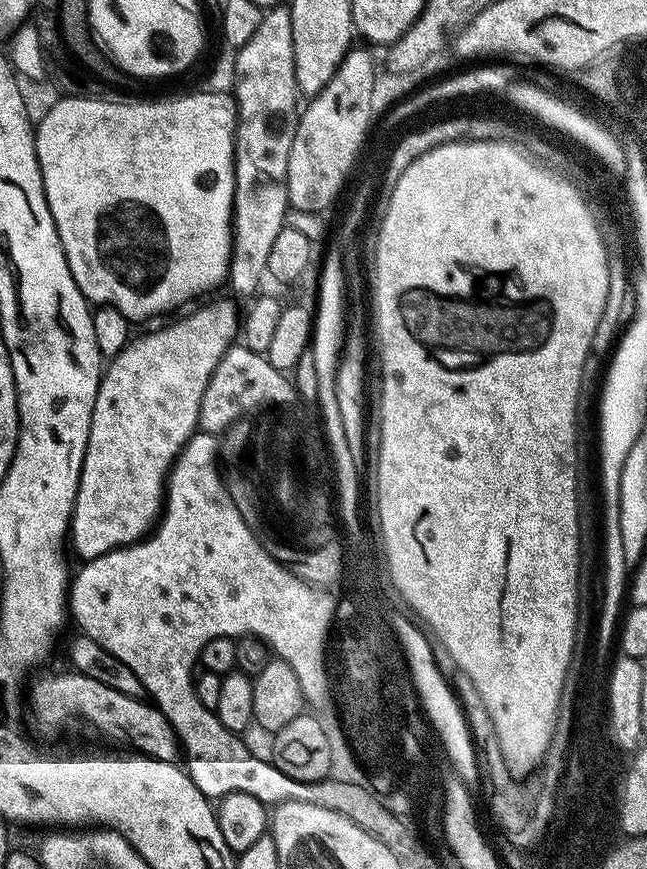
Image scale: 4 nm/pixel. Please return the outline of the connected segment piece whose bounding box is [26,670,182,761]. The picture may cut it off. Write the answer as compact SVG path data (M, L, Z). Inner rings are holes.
M48 672L40 676L26 692L26 724L32 727L33 737L56 740L63 732L76 732L83 724L89 724L104 740L125 740L133 744L137 753L152 756L155 760L175 761L181 755L170 722L156 709L156 705L144 698L118 694L94 678L86 678L81 672Z

